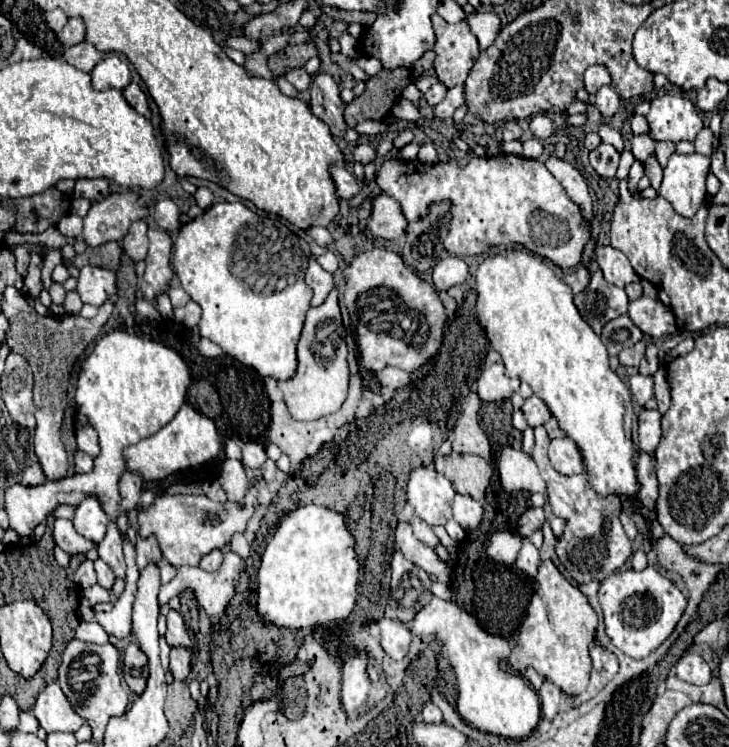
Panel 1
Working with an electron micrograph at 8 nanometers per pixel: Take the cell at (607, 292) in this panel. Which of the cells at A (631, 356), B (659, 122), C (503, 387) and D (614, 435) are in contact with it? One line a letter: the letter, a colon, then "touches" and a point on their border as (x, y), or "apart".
A: apart
B: apart
C: apart
D: touches (583, 318)

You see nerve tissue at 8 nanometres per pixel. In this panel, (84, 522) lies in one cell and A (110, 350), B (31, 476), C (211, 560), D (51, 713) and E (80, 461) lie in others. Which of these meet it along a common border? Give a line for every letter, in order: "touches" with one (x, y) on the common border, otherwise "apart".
A: touches (97, 502)
B: apart
C: apart
D: apart
E: apart

